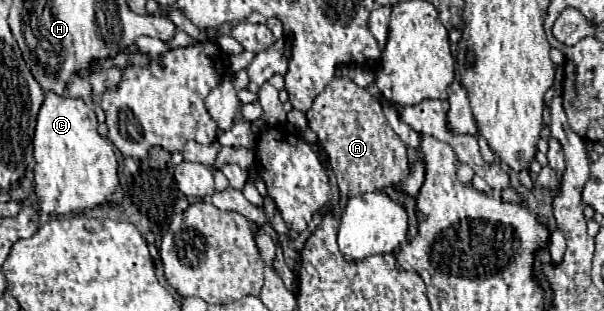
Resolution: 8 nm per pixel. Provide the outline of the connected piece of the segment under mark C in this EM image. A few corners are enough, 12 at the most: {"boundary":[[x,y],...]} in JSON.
{"boundary":[[46,94],[34,192],[48,216],[118,206],[112,144],[80,100]]}

